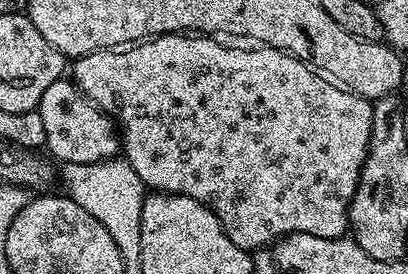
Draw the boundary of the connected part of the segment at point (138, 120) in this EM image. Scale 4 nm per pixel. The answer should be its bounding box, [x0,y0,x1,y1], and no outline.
[70,32,372,251]

